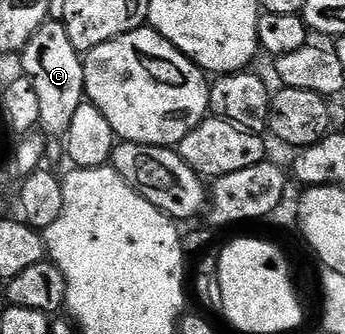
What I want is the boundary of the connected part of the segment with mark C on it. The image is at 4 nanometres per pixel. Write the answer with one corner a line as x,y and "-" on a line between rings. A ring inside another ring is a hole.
48,21
33,33
29,45
21,53
22,74
30,79
33,89
37,89
37,102
41,105
39,127
44,136
66,136
73,113
85,102
84,56
73,45
62,21

